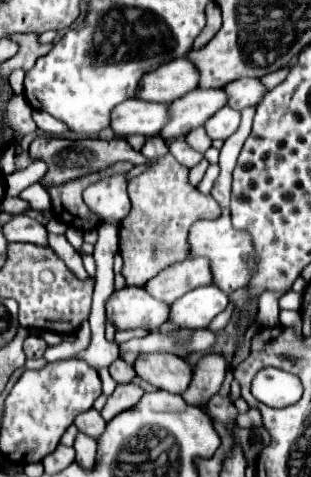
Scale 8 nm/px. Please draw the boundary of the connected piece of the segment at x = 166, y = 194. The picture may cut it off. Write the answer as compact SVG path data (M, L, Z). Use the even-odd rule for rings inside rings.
M172 154L150 164L140 176L130 180L130 214L120 224L120 254L124 258L122 276L130 286L144 286L150 278L188 256L188 230L196 220L218 218L220 206L212 196L200 194L188 182L188 168L180 166Z

